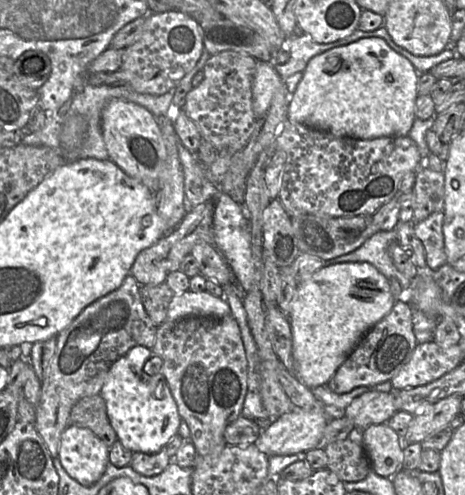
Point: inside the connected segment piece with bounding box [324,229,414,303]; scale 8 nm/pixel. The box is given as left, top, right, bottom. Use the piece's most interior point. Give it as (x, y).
(374, 250)

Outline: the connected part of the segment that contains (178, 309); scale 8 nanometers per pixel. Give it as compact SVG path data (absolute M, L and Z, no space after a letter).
M187 290L174 294L165 321L175 321L187 317L220 319L228 315L231 315L231 310L223 298L216 297L207 291Z

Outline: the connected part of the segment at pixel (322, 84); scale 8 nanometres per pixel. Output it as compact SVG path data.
M380 37L361 38L312 57L293 94L287 119L350 139L407 136L416 119L420 73Z

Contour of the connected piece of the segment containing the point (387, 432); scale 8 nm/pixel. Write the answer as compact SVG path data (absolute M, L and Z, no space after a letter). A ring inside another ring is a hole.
M386 423L363 429L362 446L376 474L392 478L401 469L404 442Z

